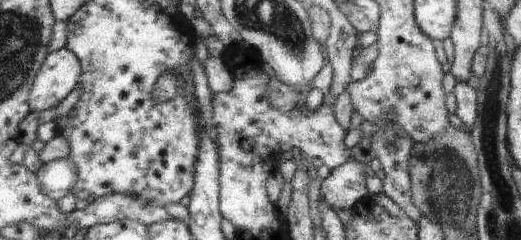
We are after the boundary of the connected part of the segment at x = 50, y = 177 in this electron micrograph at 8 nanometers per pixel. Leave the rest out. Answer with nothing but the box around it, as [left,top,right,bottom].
[38,156,80,201]

